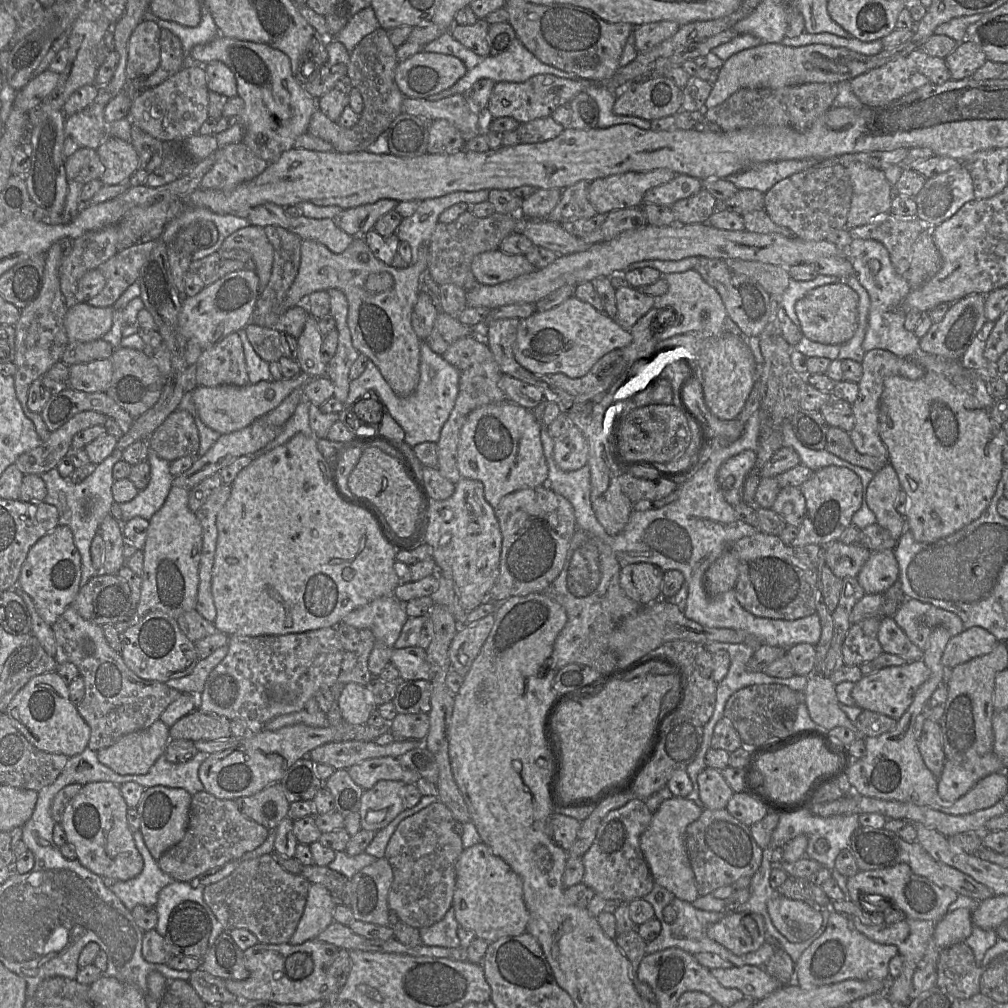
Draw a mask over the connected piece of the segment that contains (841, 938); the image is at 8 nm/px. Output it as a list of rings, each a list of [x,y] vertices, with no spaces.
[[[831,909],[825,931],[795,963],[794,982],[803,988],[814,988],[849,979],[890,980],[888,965],[896,955],[895,945],[874,942],[857,931],[846,916]]]

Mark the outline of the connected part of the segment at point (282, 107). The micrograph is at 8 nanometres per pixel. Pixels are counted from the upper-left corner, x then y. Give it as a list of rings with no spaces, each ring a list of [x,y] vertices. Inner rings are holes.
[[[219,34],[209,43],[196,45],[188,55],[197,63],[213,61],[226,64],[234,73],[238,96],[244,101],[240,121],[244,127],[242,142],[259,158],[276,161],[283,152],[295,147],[298,136],[307,132],[318,100],[307,93],[292,73],[290,58],[264,43],[238,40]]]

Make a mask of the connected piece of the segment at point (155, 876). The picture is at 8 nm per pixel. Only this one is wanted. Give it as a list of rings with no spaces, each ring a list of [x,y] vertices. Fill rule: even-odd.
[[[140,830],[133,832],[133,837],[143,857],[144,868],[137,877],[126,881],[116,881],[110,888],[129,911],[138,905],[155,907],[161,889],[176,881],[160,869],[157,860],[147,848]]]

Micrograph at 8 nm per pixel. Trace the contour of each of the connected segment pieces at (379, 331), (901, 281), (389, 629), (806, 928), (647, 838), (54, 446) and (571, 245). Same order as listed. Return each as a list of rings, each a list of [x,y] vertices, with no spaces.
[[[362,236],[354,237],[349,247],[339,254],[333,253],[319,242],[304,240],[301,246],[301,261],[297,276],[281,304],[264,315],[262,324],[257,324],[252,316],[250,324],[271,327],[287,309],[304,305],[305,300],[312,293],[332,288],[338,289],[343,292],[348,302],[348,327],[354,348],[360,354],[367,356],[379,368],[384,379],[398,396],[407,397],[416,390],[420,379],[421,340],[413,330],[411,317],[418,301],[420,286],[423,284],[422,273],[428,268],[428,249],[427,245],[421,246],[418,250],[417,263],[410,264],[404,269],[398,269],[388,266],[376,258]]]
[[[854,239],[851,245],[845,249],[845,257],[851,261],[854,276],[870,296],[868,324],[862,343],[864,352],[883,349],[899,357],[911,359],[911,356],[921,349],[919,338],[904,326],[906,312],[902,302],[910,292],[908,281],[895,271],[889,252],[883,244],[876,240]]]
[[[389,594],[355,609],[342,619],[343,623],[353,626],[358,630],[367,628],[372,631],[375,642],[368,657],[368,669],[374,677],[378,677],[384,667],[390,662],[394,644],[408,618],[405,607],[406,602],[402,602],[393,594]]]
[[[778,893],[767,902],[767,911],[773,925],[792,943],[812,937],[823,922],[819,909]]]
[[[673,797],[665,800],[653,813],[648,828],[640,837],[640,848],[649,866],[654,882],[689,903],[698,897],[696,880],[686,849],[686,829],[696,821],[703,809],[687,798]]]
[[[95,411],[80,412],[50,433],[48,439],[40,446],[22,454],[15,464],[24,475],[42,475],[56,468],[69,453],[72,440],[77,433],[92,426],[104,425],[107,418]]]
[[[523,217],[516,225],[516,233],[527,237],[534,246],[567,255],[587,250],[590,245],[567,232],[561,224],[550,220],[529,220]]]

